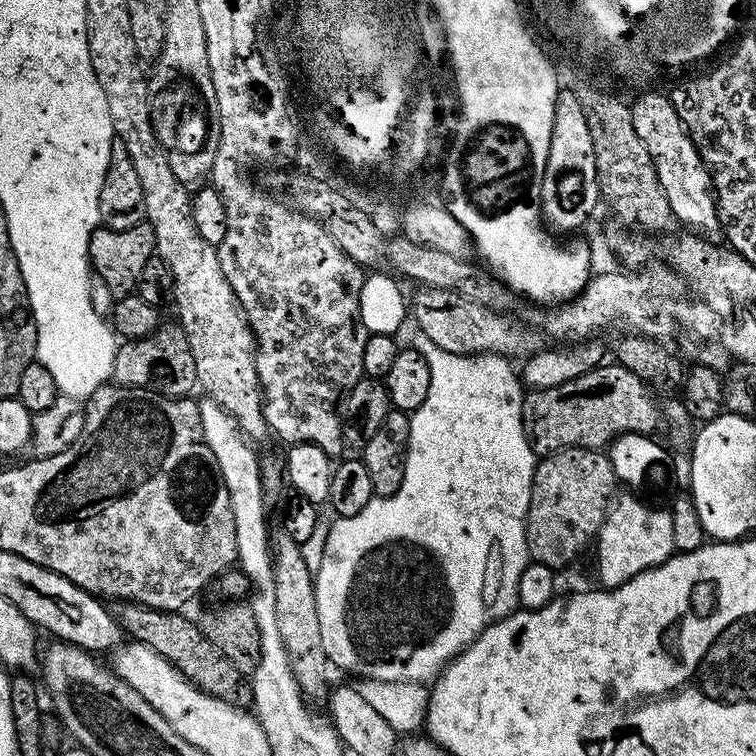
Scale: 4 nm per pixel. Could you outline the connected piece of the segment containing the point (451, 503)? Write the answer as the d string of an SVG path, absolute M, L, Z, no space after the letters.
M417 335L416 338L414 347L426 358L426 366L430 366L430 394L426 394L426 402L422 402L422 406L418 406L418 410L410 416L408 457L404 463L402 486L398 486L393 496L376 496L353 516L337 518L334 506L328 500L317 505L313 533L300 545L302 558L305 559L307 568L314 574L318 626L322 626L322 642L326 646L329 661L352 676L365 676L368 679L364 683L359 683L359 693L386 722L390 722L391 728L398 734L419 731L416 729L419 727L421 729L427 719L430 692L426 686L424 688L419 684L423 680L435 681L444 671L448 661L473 644L495 620L517 611L518 578L522 578L522 570L530 562L526 521L532 479L538 459L530 446L527 434L524 433L522 406L525 389L522 387L517 369L516 372L512 369L513 361L509 357L495 356L489 352L479 352L477 356L452 354L450 350L442 350L442 346L434 346L434 342L424 335Z

